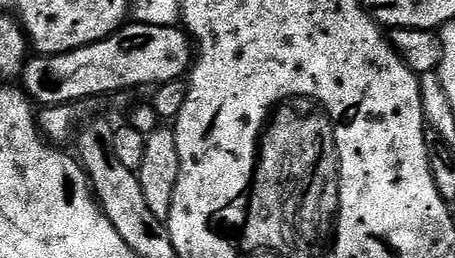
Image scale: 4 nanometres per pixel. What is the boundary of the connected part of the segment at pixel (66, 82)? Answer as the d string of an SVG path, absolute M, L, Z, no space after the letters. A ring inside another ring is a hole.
M132 20L94 44L61 54L29 57L19 81L37 107L70 106L103 94L136 90L139 86L155 88L167 82L179 82L191 71L193 61L194 43L187 30L179 25L159 26Z

